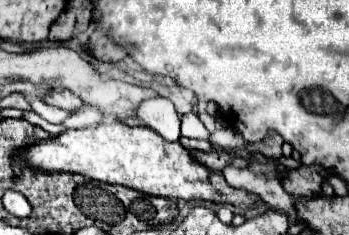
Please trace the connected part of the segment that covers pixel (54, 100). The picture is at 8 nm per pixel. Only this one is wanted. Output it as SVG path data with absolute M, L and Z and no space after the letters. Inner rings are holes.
M57 90L57 92L49 92L47 96L43 96L43 102L45 104L51 104L51 106L57 106L57 108L63 108L63 110L71 110L71 108L77 108L83 104L81 98L77 98L73 92L69 90Z

